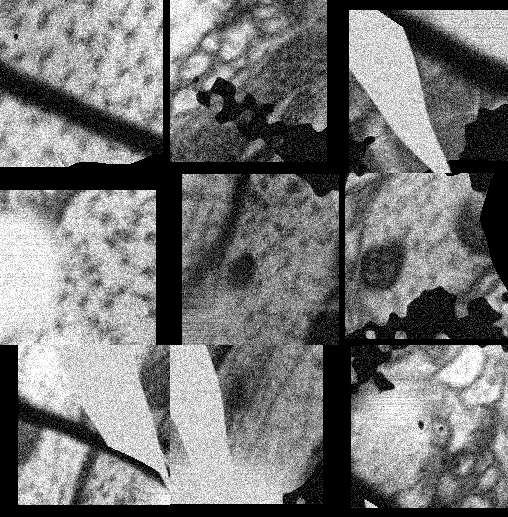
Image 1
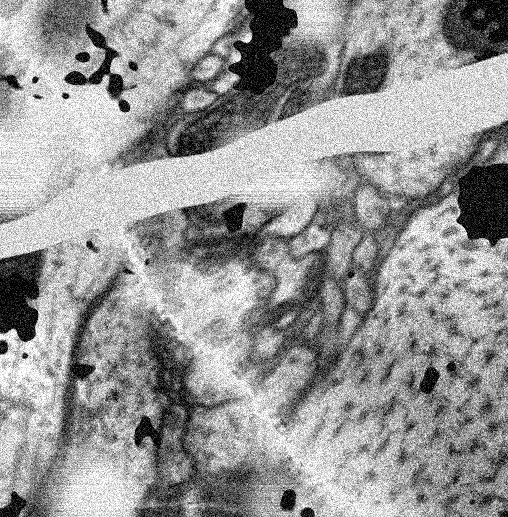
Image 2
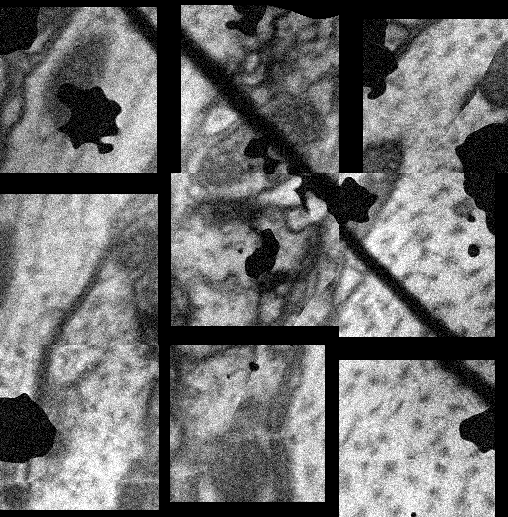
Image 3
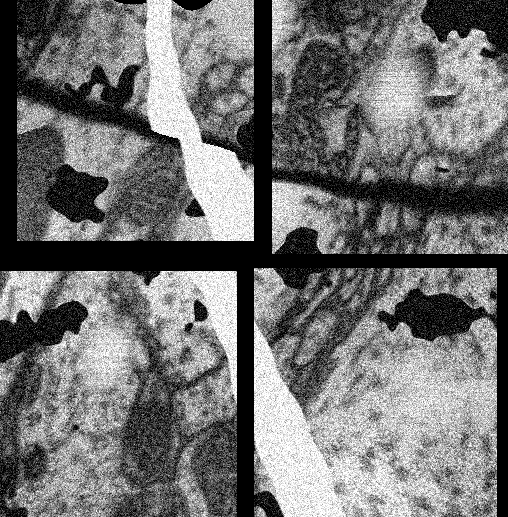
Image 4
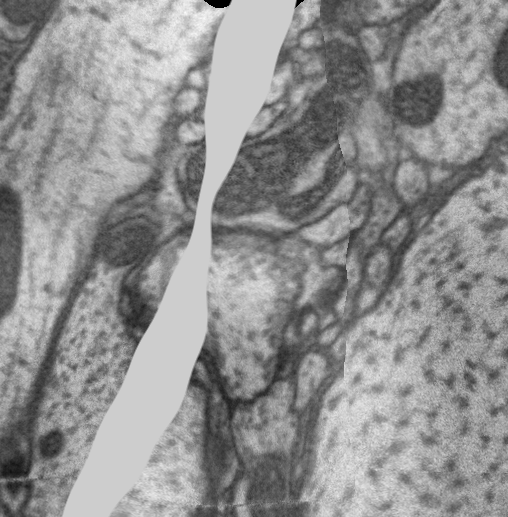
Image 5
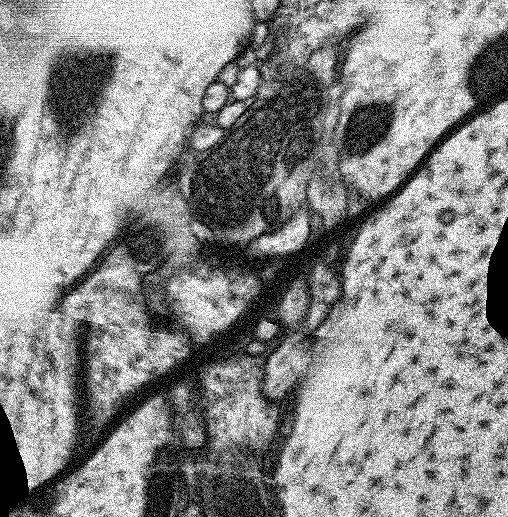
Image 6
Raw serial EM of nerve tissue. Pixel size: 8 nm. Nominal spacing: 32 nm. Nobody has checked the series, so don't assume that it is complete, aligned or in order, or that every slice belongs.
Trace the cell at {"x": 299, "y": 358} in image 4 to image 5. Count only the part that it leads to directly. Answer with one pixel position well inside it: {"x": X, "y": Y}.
{"x": 314, "y": 368}

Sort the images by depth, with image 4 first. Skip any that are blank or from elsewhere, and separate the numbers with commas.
4, 5, 1, 2, 3, 6

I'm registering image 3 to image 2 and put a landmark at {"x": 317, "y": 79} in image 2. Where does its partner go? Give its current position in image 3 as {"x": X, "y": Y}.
{"x": 316, "y": 144}

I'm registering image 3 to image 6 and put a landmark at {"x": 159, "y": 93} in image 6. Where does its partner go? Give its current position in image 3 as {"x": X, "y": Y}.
{"x": 147, "y": 83}

